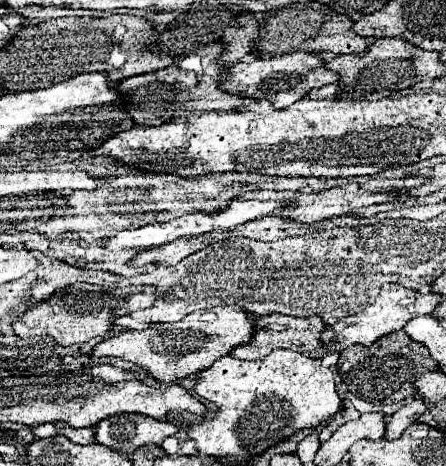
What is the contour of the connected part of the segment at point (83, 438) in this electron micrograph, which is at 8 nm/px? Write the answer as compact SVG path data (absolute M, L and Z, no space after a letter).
M57 422L55 424L57 426L57 432L59 434L63 434L63 436L67 436L71 442L75 442L75 444L93 444L95 442L95 432L93 432L93 428L71 428L71 426L67 426L67 424L63 424L63 422Z

